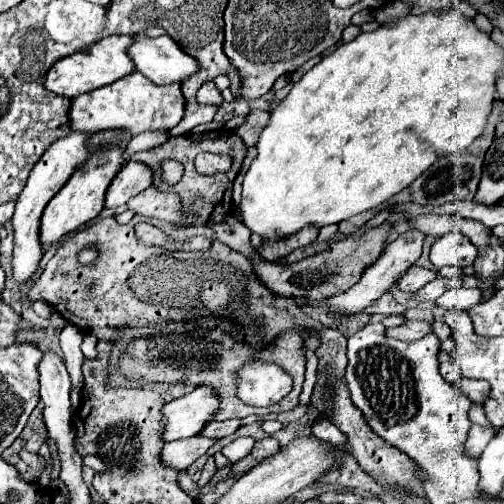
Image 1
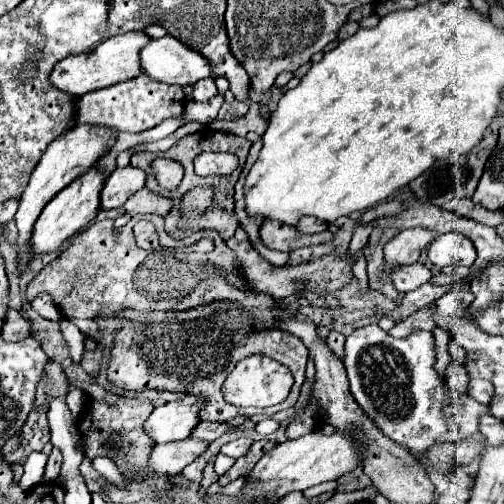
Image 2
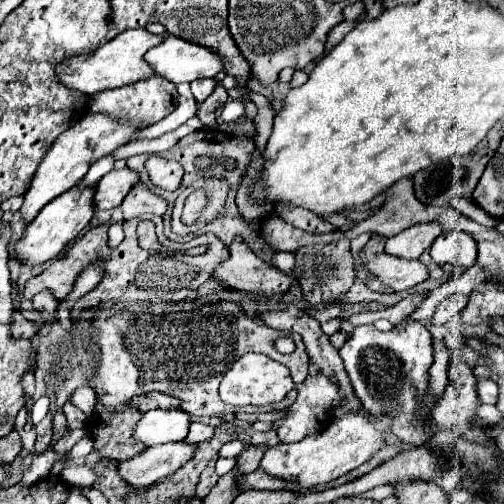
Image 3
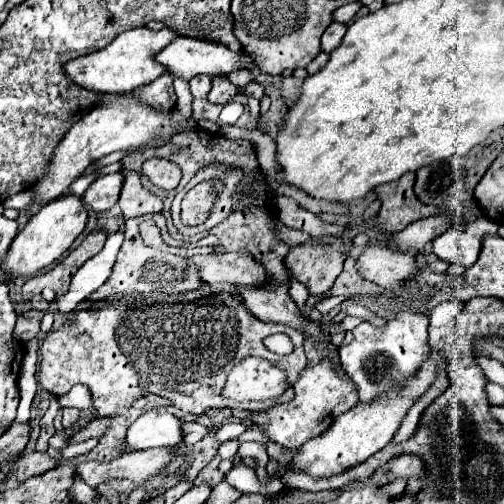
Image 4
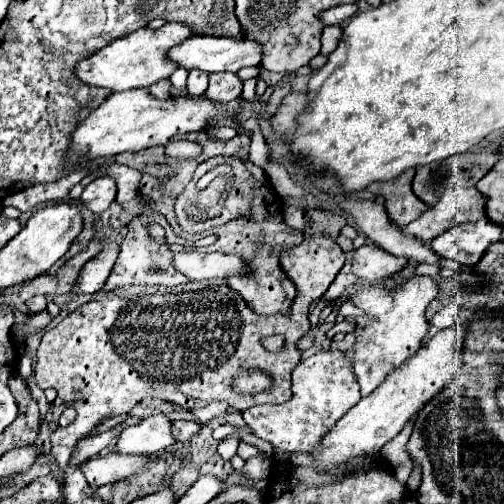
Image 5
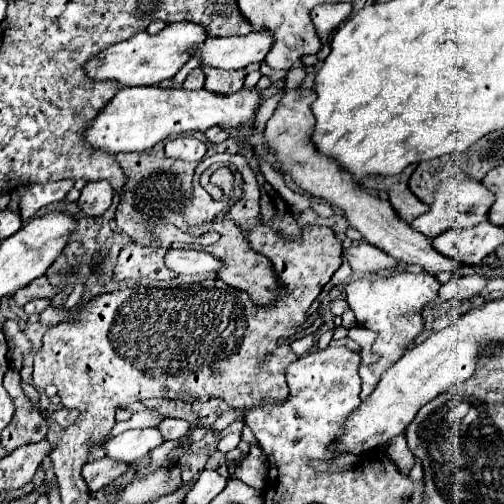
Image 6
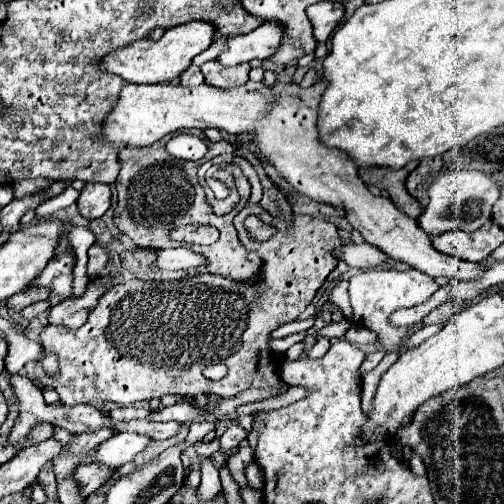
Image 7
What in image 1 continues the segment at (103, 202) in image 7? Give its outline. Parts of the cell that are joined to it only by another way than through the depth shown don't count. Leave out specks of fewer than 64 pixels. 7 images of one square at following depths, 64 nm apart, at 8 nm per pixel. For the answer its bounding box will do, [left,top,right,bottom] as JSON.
[106,162,152,208]

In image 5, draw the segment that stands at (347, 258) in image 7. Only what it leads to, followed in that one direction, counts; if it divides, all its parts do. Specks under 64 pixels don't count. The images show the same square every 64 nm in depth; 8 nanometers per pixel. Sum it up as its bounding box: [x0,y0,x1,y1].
[352,244,406,282]

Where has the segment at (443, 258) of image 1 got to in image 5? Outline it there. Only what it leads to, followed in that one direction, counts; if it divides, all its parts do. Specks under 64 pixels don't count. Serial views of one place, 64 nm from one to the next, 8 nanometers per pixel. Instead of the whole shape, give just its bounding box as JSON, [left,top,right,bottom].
[430,218,502,266]

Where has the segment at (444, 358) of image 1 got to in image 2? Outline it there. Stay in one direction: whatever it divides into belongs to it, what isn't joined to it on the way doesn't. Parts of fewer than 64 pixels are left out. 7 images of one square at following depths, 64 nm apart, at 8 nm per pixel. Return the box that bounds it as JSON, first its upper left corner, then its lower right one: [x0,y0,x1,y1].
[446,362,468,396]

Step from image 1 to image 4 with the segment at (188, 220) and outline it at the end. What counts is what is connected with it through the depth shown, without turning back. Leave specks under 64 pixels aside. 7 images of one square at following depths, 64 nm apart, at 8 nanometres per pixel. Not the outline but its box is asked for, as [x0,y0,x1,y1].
[118,170,162,218]

